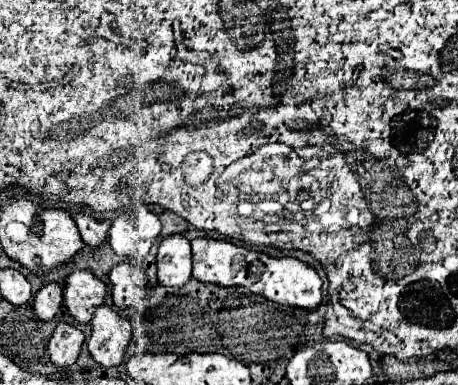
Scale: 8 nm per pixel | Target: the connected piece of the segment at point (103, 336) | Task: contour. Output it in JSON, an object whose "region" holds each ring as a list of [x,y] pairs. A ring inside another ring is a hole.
{"region":[[[102,304],[90,324],[92,336],[88,340],[88,350],[94,362],[102,368],[120,366],[130,342],[130,322]]]}

